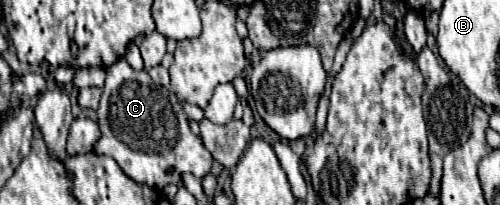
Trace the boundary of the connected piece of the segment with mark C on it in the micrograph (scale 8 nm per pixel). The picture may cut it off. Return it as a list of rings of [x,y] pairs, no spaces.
[[[125,59],[107,69],[97,117],[101,137],[93,153],[113,157],[135,183],[163,189],[169,183],[177,185],[181,173],[193,173],[197,179],[203,179],[211,169],[213,157],[201,145],[201,139],[191,133],[179,99],[169,89],[155,85],[147,71],[135,71]]]

